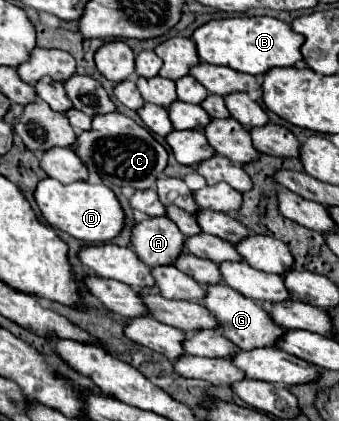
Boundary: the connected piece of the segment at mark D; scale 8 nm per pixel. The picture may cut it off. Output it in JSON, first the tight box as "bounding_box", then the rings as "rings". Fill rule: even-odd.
{"bounding_box":[34,178,124,244],"rings":[[[42,178],[36,186],[34,198],[42,216],[52,228],[62,230],[88,244],[108,242],[114,236],[118,236],[118,232],[124,226],[124,212],[114,192],[104,184],[90,184],[86,180],[76,180],[68,186],[62,186],[54,178]]]}

